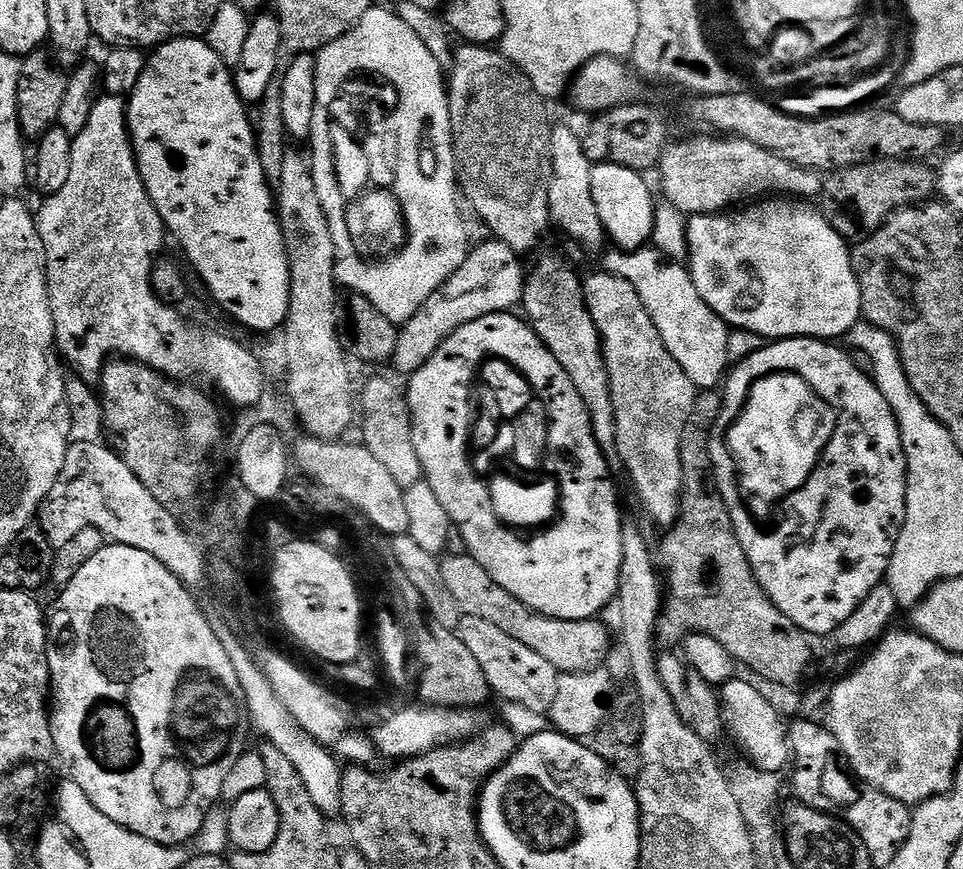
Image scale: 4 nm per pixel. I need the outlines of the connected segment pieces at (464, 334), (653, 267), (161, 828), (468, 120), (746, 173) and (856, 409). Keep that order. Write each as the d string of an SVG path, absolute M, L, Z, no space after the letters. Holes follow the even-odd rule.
M495 312L486 314L486 318L478 318L450 334L442 346L426 361L418 371L411 373L409 384L406 384L406 395L410 414L412 415L412 433L414 434L414 450L418 450L418 458L422 462L424 480L434 490L438 502L442 502L446 514L450 514L455 531L464 539L467 555L472 556L502 586L502 590L510 590L518 602L530 606L543 616L559 620L591 620L599 617L603 607L617 599L616 591L620 585L622 570L622 530L625 517L620 516L620 500L616 497L616 484L612 481L613 469L608 467L606 458L594 438L592 419L586 410L586 402L582 402L582 394L578 394L578 386L570 382L570 374L562 370L562 362L554 358L554 354L544 345L542 338L532 329L527 319L516 317L512 312ZM484 352L500 352L500 356L508 356L516 360L523 368L528 368L539 394L549 398L555 425L552 436L558 450L562 450L571 461L572 473L564 482L564 524L549 531L541 541L523 541L510 531L505 531L498 522L499 518L488 508L488 496L484 496L484 488L472 480L472 472L468 472L468 464L464 464L464 428L468 428L468 380L472 380L472 368L476 368L476 360L484 356Z
M652 246L639 248L636 252L611 251L603 253L603 271L623 277L638 290L658 334L662 334L662 342L666 342L666 350L674 354L674 362L686 370L690 382L697 389L719 389L730 372L730 325L704 301L698 286L692 281L691 271L683 263L667 259Z
M115 542L105 543L102 550L98 550L98 554L94 554L94 558L90 558L90 562L86 562L86 566L82 566L82 570L78 570L78 574L74 574L74 578L70 578L70 582L63 585L59 589L60 597L56 600L56 609L50 612L46 623L48 625L48 665L50 666L50 674L52 675L52 686L50 692L50 719L52 722L52 737L54 738L54 746L58 756L68 763L71 779L78 782L78 786L82 786L82 790L86 790L86 794L90 798L90 802L94 802L94 806L98 810L102 810L102 814L106 814L106 818L110 818L114 822L118 822L118 826L122 826L126 830L130 830L134 834L142 834L142 838L150 838L150 842L158 842L159 844L171 844L173 846L184 846L192 840L204 828L204 819L208 816L208 811L215 806L216 800L222 797L222 786L226 782L226 778L230 775L230 770L234 766L234 762L238 762L238 758L249 747L248 744L248 728L250 729L250 717L248 715L248 704L244 700L242 694L242 686L238 682L238 670L234 670L234 662L230 662L230 658L226 654L226 650L222 650L222 642L218 642L218 638L214 634L214 630L210 630L210 622L204 617L204 609L191 596L189 585L184 584L174 575L166 566L162 566L162 562L158 562L158 558L154 558L150 554L146 554L146 550L138 550L134 546L126 546L125 544L117 544Z
M465 43L464 48L457 47L452 57L450 65L450 75L446 80L448 90L448 109L450 110L450 122L452 123L452 146L456 149L456 171L458 173L458 184L462 189L463 195L472 203L472 208L488 223L488 228L495 239L503 241L504 244L510 245L518 254L525 254L544 235L548 232L548 224L553 223L552 210L550 208L550 182L552 181L552 130L554 121L548 117L548 108L545 97L534 90L530 78L526 78L524 71L512 64L502 55L495 47L481 46L474 43Z
M707 134L708 136L696 136L693 140L680 140L669 143L663 156L660 157L658 173L660 172L660 184L664 187L663 199L673 204L678 210L682 210L689 217L710 216L723 213L731 209L739 200L752 202L757 198L767 197L769 194L787 194L792 198L812 198L808 196L820 196L822 192L822 176L819 171L811 168L800 168L797 164L763 148L750 140L741 140L738 136L727 134Z
M793 338L791 340L777 340L775 342L765 343L765 348L760 348L757 352L752 352L740 365L731 369L730 375L727 377L726 383L722 388L724 397L724 409L718 418L718 422L712 431L712 441L710 442L710 454L712 455L712 467L719 470L716 473L716 484L720 488L722 498L728 507L728 513L732 519L734 530L738 534L738 542L742 542L742 550L746 550L746 558L750 562L750 566L754 570L754 574L758 578L758 582L766 590L768 597L775 602L778 610L782 610L782 614L786 614L786 618L790 618L797 624L803 632L808 633L813 638L819 636L831 637L838 630L838 626L842 626L842 622L846 622L846 618L850 618L850 614L854 614L854 610L858 610L858 606L866 598L866 594L870 594L870 590L874 590L878 585L885 583L888 567L892 561L894 554L894 546L896 539L900 536L900 528L904 525L906 518L906 490L908 489L908 459L904 453L904 443L900 437L900 427L896 421L894 410L890 406L890 402L880 392L880 387L876 384L875 379L867 371L864 372L843 352L837 345L832 342L822 340L813 340L811 338Z

